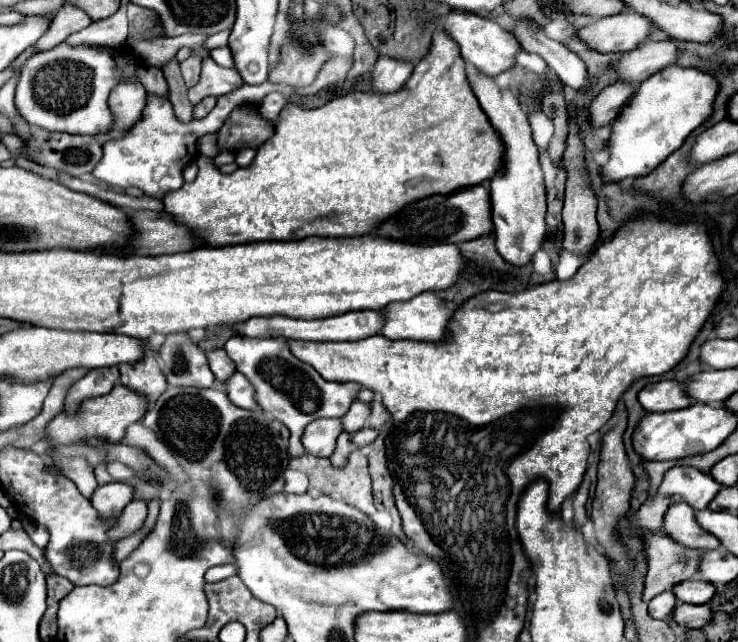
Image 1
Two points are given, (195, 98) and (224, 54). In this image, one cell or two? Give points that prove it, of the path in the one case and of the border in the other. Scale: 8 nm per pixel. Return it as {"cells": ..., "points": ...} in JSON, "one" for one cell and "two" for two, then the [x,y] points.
{"cells":"two","points":[[211,58],[218,65],[220,65],[220,67],[235,70]]}

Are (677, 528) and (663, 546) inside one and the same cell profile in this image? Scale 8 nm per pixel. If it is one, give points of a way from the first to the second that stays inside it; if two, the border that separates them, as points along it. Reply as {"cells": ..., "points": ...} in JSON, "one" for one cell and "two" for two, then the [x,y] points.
{"cells":"two","points":[[660,532],[666,534],[668,537],[671,537],[677,544],[683,545],[684,547],[688,547],[688,549],[697,549],[705,552]]}

